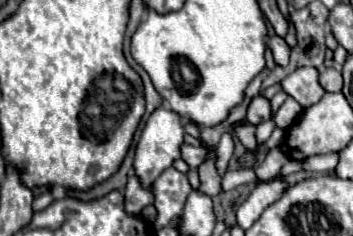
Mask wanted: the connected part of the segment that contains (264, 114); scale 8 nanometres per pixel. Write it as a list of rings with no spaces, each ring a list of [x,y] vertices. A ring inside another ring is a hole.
[[[255,95],[247,107],[247,121],[253,125],[259,125],[261,121],[271,119],[271,101],[265,95]]]

